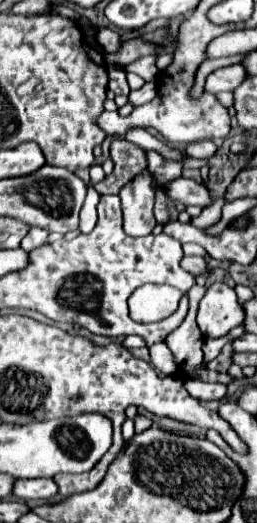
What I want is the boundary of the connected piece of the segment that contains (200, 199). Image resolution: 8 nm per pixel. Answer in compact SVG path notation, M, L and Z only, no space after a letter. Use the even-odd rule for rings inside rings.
M189 178L173 180L167 186L167 194L173 202L183 202L185 206L199 206L201 210L211 206L209 190L203 184L199 184L195 180L189 180Z

